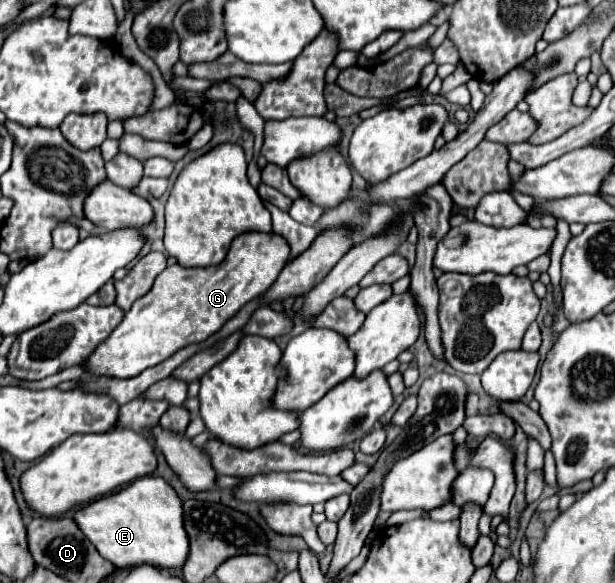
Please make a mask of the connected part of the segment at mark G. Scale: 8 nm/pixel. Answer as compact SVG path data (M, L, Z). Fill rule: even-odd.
M252 231L238 235L226 259L214 267L168 267L156 277L152 289L134 301L108 341L98 347L98 353L86 359L88 371L94 375L132 377L168 359L178 349L208 339L248 301L260 297L276 281L288 259L290 245L282 235Z

